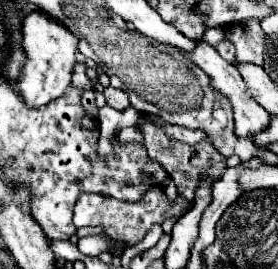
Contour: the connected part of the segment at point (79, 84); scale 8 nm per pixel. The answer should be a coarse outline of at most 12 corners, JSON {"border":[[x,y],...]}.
{"border":[[76,63],[71,85],[89,90],[91,83],[87,77],[85,63]]}

